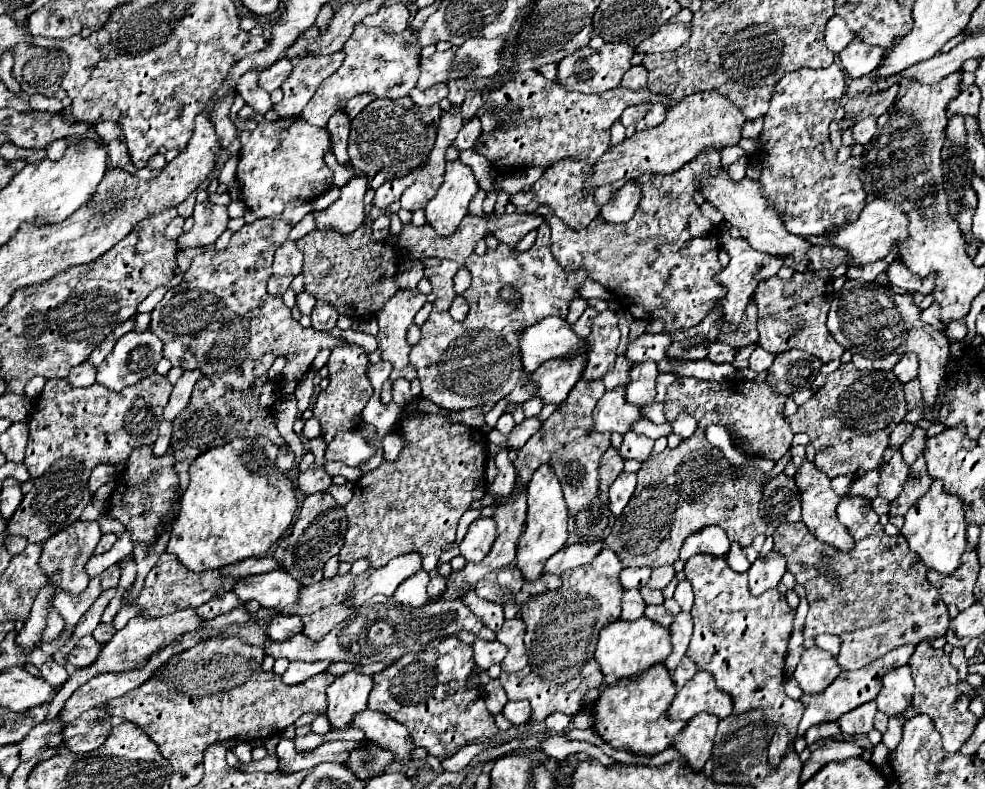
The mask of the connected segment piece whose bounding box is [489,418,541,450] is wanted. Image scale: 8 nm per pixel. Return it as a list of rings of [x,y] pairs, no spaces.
[[[525,418],[521,424],[517,424],[509,434],[501,434],[499,430],[491,430],[489,432],[489,442],[491,444],[505,444],[509,450],[519,450],[521,446],[525,446],[525,442],[537,434],[537,430],[541,428],[541,420],[539,418]]]

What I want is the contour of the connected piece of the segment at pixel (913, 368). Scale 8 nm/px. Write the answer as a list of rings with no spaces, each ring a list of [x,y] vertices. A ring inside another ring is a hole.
[[[913,352],[903,354],[901,360],[895,364],[893,372],[901,384],[907,384],[911,378],[917,376],[917,354],[913,354]]]

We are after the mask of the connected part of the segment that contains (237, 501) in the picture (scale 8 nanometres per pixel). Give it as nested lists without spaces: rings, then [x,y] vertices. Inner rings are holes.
[[[235,438],[227,446],[219,446],[195,458],[189,474],[191,482],[181,498],[181,514],[175,518],[167,550],[177,554],[181,562],[195,572],[217,570],[245,558],[265,556],[269,548],[289,530],[293,524],[299,500],[293,480],[287,472],[277,468],[277,446],[267,438]]]

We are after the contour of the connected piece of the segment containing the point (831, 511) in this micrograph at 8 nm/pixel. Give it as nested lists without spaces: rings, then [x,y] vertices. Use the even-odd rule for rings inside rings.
[[[803,462],[801,468],[797,470],[795,474],[795,482],[797,482],[797,488],[801,492],[801,506],[803,506],[803,522],[807,524],[807,528],[815,534],[817,540],[841,550],[841,552],[849,552],[853,548],[853,538],[849,538],[849,532],[845,530],[845,526],[837,520],[837,514],[835,514],[835,508],[837,508],[837,502],[841,500],[835,490],[831,488],[831,480],[811,462]]]

